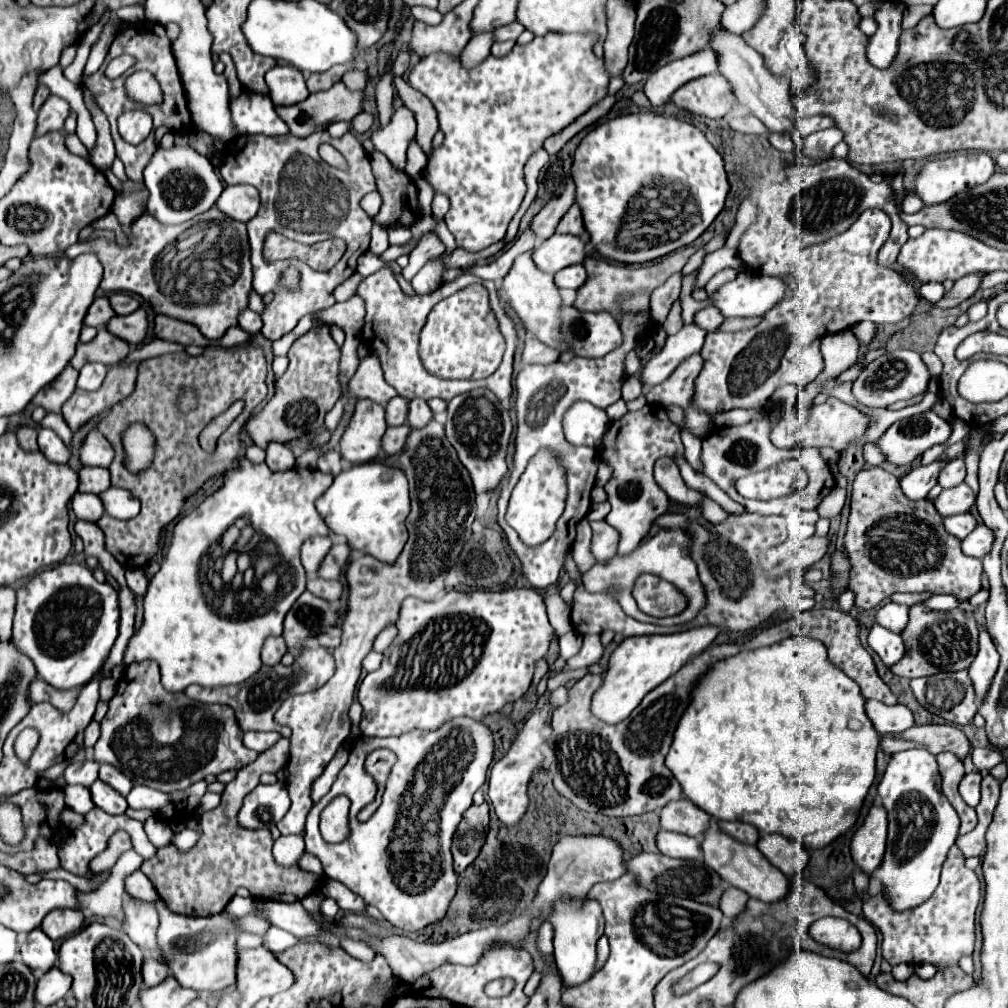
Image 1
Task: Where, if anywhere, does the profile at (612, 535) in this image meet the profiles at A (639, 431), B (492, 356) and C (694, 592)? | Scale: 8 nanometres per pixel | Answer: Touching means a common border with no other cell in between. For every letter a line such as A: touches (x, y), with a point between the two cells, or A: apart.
A: touches (617, 530)
B: apart
C: touches (607, 559)

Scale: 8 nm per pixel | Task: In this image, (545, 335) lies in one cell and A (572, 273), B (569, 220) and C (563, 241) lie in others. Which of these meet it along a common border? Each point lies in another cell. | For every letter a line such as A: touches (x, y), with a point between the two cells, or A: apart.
A: touches (554, 282)
B: apart
C: touches (538, 266)

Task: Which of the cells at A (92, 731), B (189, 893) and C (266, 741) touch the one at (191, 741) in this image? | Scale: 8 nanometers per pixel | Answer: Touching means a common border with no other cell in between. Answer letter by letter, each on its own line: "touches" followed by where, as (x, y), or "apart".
A: touches (97, 739)
B: touches (248, 763)
C: touches (246, 746)

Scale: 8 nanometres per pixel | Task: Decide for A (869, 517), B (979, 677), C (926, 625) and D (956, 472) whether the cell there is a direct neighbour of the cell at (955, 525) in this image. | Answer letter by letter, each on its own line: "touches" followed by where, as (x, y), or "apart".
A: touches (947, 531)
B: apart
C: apart
D: apart

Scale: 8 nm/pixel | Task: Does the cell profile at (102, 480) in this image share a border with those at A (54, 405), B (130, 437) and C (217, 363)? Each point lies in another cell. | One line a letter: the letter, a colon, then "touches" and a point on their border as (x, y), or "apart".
A: apart
B: apart
C: touches (109, 476)

